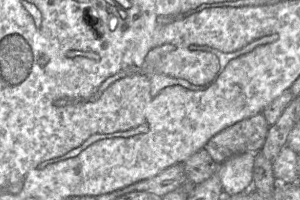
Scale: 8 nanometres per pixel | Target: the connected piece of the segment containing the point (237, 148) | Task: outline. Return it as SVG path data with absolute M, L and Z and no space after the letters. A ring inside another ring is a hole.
M262 113L244 119L213 136L205 149L217 164L246 152L258 153L263 147L270 125Z

